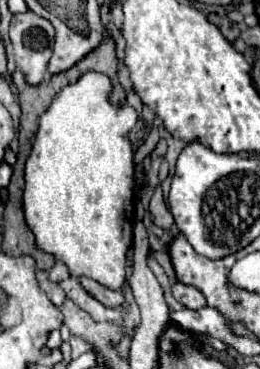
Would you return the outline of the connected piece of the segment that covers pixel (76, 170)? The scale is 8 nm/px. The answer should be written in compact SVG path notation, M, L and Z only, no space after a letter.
M85 73L73 85L59 91L51 107L41 115L39 131L25 165L23 215L35 235L35 245L55 255L67 267L71 277L87 275L105 287L121 289L125 283L127 251L133 245L135 217L135 153L129 131L133 129L133 107L115 107L109 103L111 81L101 73Z

